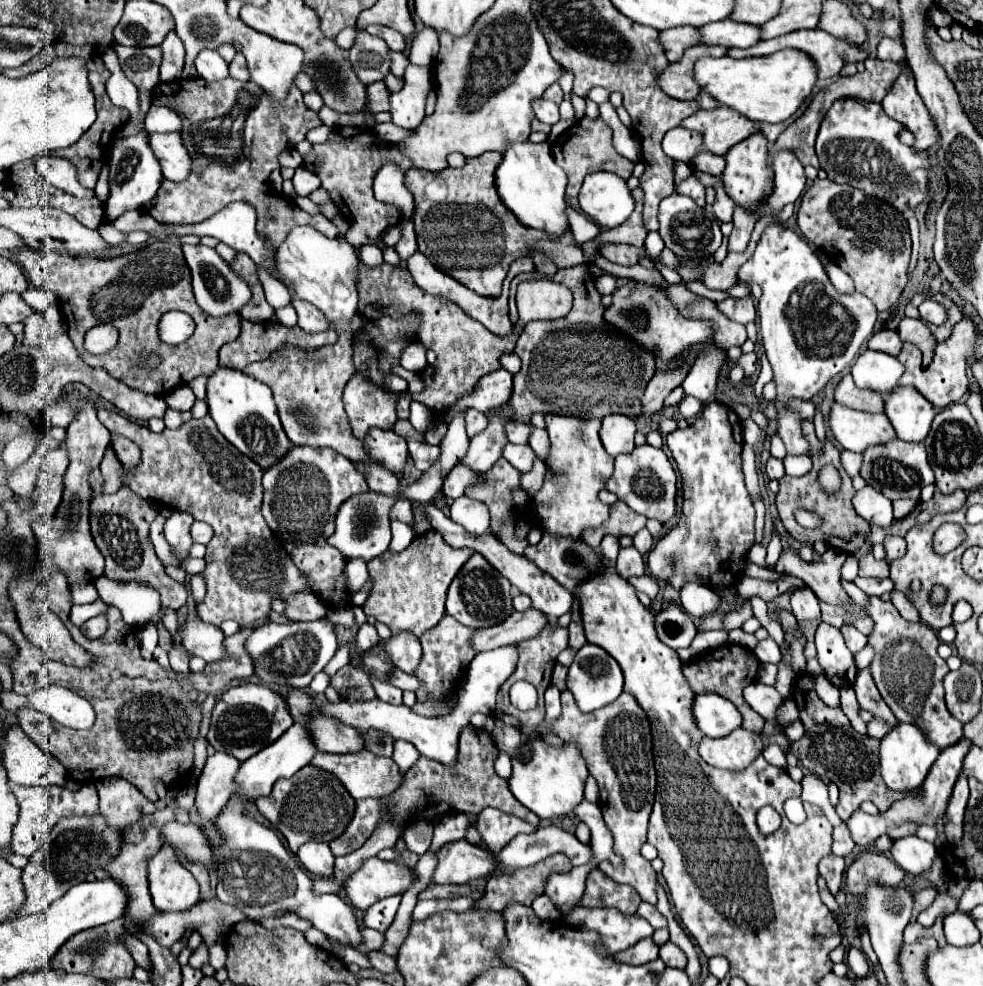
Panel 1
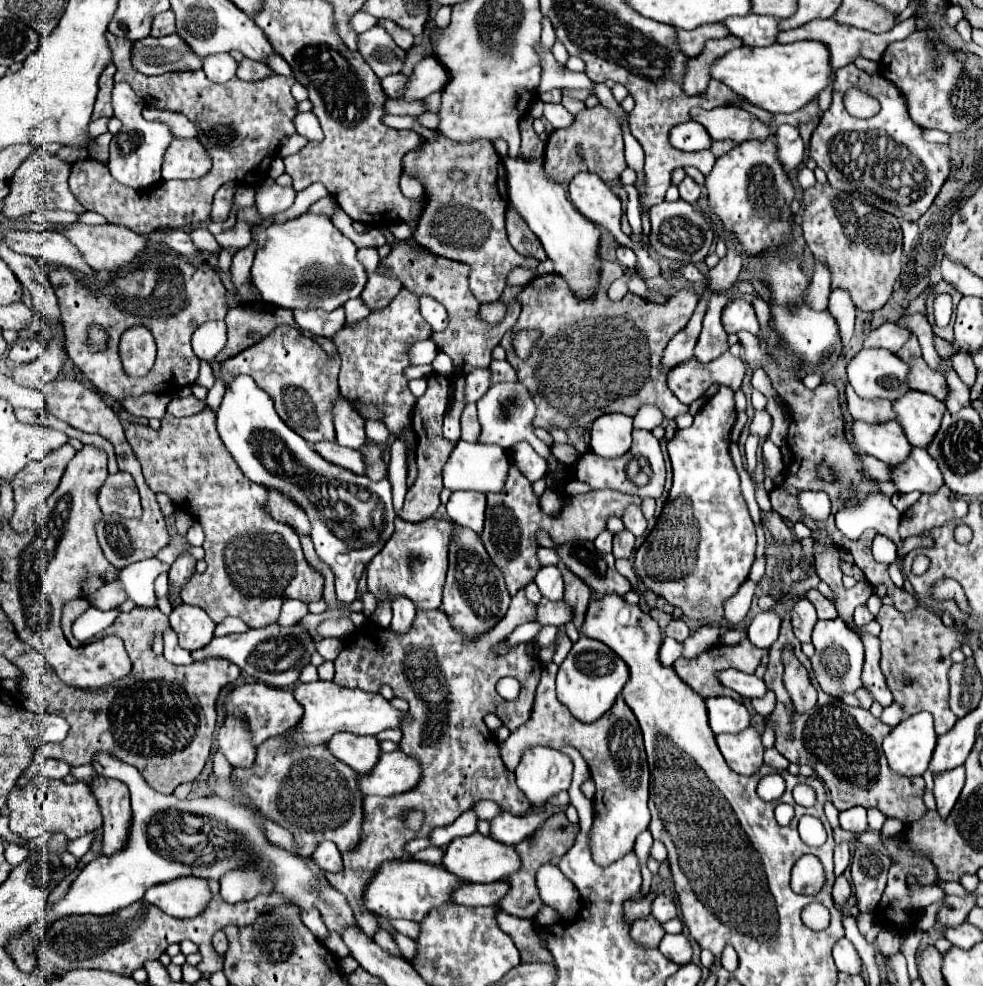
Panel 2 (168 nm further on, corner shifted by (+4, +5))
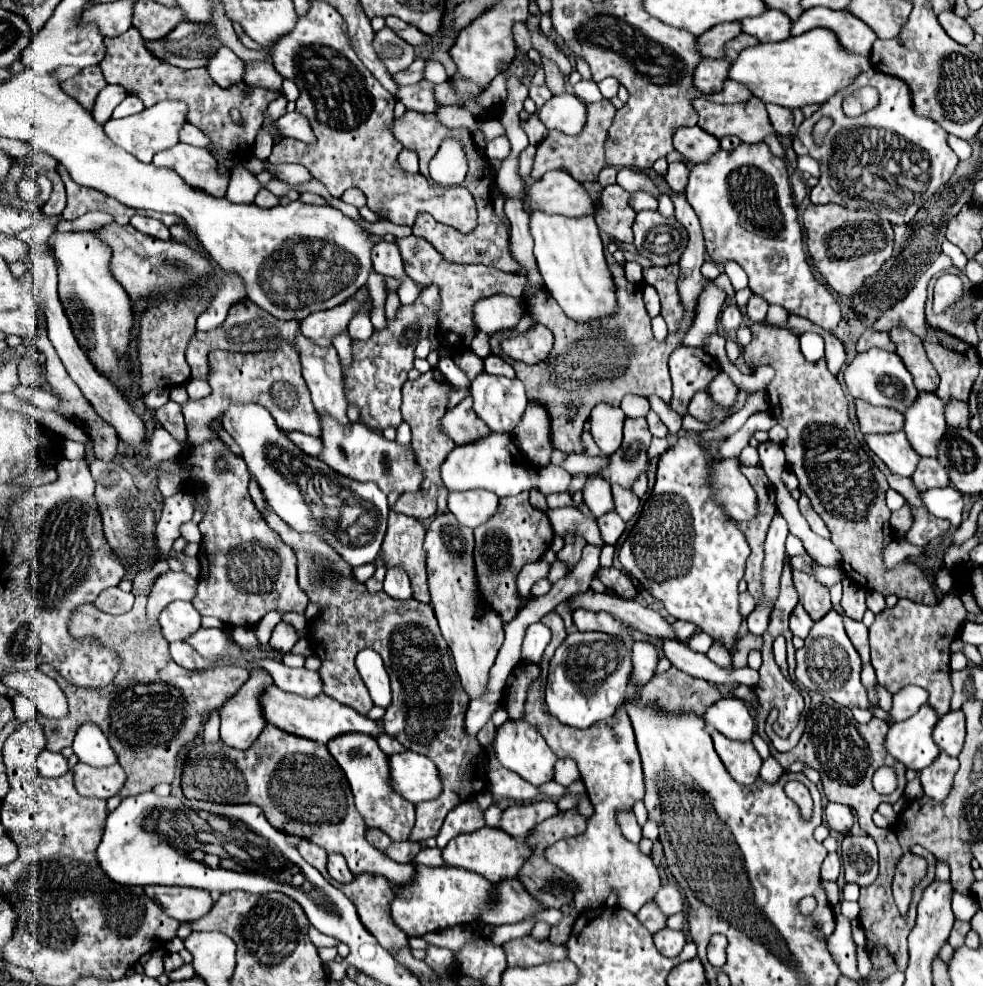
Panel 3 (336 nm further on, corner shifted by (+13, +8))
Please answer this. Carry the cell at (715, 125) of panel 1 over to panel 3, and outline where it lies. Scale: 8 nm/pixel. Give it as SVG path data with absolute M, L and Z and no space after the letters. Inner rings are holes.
M756 97L734 105L718 105L706 99L694 99L692 107L700 117L698 127L718 139L724 135L736 135L744 143L758 143L766 135L774 133L766 107Z

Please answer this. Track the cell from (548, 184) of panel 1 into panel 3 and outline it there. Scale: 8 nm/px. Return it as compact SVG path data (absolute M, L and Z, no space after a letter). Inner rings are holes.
M544 211L530 213L530 233L534 237L534 257L548 291L554 295L562 311L574 321L600 319L616 311L614 283L604 259L604 247L592 215L570 219L564 215L548 215Z

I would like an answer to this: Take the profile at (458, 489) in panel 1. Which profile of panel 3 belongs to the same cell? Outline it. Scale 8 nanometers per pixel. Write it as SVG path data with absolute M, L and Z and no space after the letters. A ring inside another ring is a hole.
M488 435L468 445L458 445L450 451L446 461L442 463L442 481L448 491L468 491L468 489L486 489L496 493L498 497L518 495L520 491L530 491L532 487L546 493L564 493L570 487L570 475L556 467L530 467L520 455L510 435Z

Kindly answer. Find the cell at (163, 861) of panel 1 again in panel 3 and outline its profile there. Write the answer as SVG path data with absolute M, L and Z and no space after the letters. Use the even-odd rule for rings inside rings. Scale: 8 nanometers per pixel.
M148 885L144 887L146 895L162 907L168 917L182 921L196 921L204 917L214 901L208 891L196 887L166 887L166 885Z

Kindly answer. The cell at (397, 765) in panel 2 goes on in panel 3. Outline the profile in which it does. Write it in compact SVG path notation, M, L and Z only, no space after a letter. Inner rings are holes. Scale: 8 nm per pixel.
M404 751L398 755L390 755L388 767L392 789L414 805L434 799L442 791L438 769L428 757Z

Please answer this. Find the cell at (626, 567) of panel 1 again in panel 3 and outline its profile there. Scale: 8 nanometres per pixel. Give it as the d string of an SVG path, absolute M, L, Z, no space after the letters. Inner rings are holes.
M610 511L610 513L606 513L598 519L598 527L600 527L600 533L602 533L602 541L606 545L616 545L616 541L624 533L626 523L614 511Z

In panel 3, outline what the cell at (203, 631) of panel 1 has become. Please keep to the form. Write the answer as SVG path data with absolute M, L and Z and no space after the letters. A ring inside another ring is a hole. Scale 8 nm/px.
M174 601L162 609L160 627L170 643L184 641L200 629L200 619L202 615L194 609L192 603Z

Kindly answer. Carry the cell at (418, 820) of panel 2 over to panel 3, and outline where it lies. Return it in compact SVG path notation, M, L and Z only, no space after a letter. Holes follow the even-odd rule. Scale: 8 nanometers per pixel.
M362 733L338 735L338 739L330 739L328 751L344 769L354 793L354 803L358 811L362 813L366 825L382 829L386 835L390 835L392 841L406 841L416 821L414 805L402 799L396 791L390 791L392 787L390 787L390 775L388 775L388 755L380 751L376 739L372 735L362 735ZM352 751L356 751L356 755L352 755Z

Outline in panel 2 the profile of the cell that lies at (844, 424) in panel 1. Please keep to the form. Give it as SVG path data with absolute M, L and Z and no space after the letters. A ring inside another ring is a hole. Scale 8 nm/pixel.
M855 420L853 438L859 452L875 456L891 466L907 460L911 444L897 422L885 422L881 426L867 426L865 422Z

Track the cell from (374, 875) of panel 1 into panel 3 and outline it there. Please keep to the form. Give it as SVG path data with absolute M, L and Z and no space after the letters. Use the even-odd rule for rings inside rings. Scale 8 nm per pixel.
M414 865L414 877L406 885L394 885L394 899L390 903L392 919L394 923L408 935L408 937L423 936L426 933L442 931L454 925L466 925L470 921L478 919L478 911L486 907L486 903L492 901L490 893L494 891L494 885L490 885L482 875L454 869L454 867L426 867L426 865Z

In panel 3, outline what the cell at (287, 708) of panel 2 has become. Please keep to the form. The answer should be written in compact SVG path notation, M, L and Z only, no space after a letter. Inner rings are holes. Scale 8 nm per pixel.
M270 685L260 693L260 707L262 707L264 719L268 725L280 727L282 731L288 731L298 737L314 739L320 743L326 743L332 737L338 737L338 735L350 733L350 731L360 731L360 733L366 733L372 737L376 737L382 731L376 725L376 721L356 713L352 707L346 707L346 705L338 703L336 699L330 699L328 695L320 695L318 699L304 699L300 695L286 693L286 691L278 689L276 685Z

